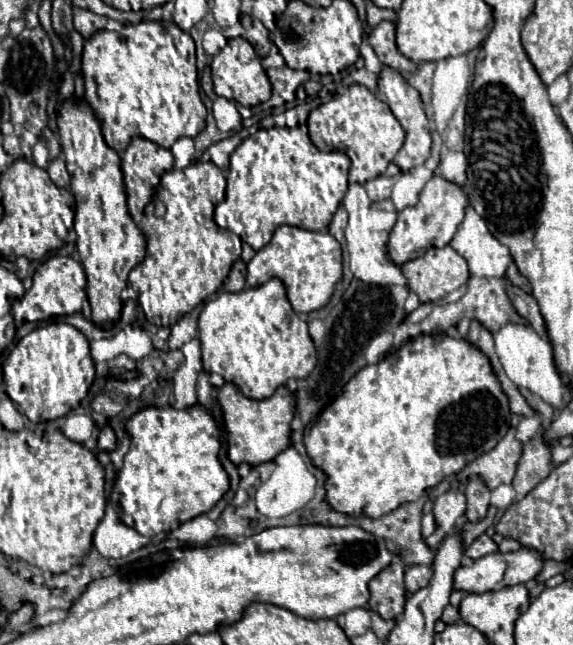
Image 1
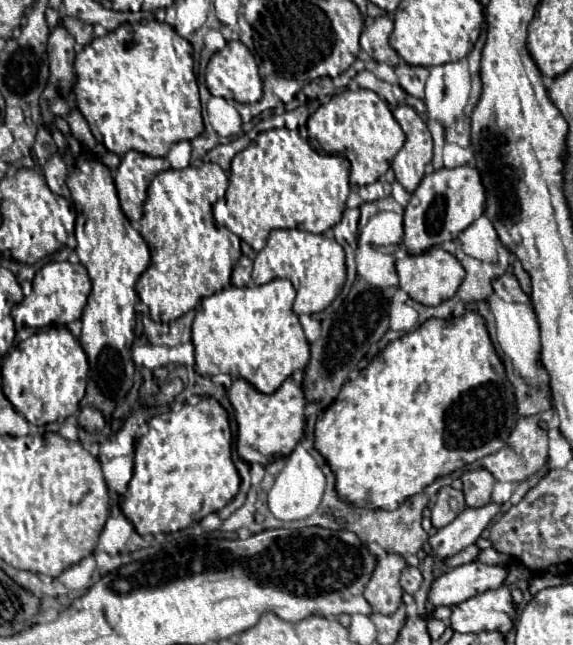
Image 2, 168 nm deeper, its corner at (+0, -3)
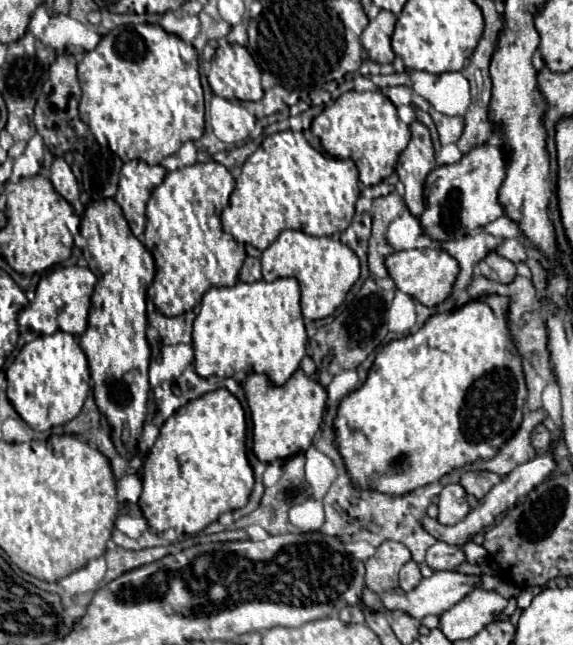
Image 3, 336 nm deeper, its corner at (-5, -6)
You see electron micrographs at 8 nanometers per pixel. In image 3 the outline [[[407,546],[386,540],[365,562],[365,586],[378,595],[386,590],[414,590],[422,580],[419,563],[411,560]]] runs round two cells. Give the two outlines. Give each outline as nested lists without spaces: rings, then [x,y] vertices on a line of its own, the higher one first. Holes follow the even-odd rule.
[[[386,540],[365,562],[365,586],[378,595],[386,590],[399,589],[399,570],[412,558],[401,542]]]
[[[411,559],[406,562],[402,569],[399,570],[399,589],[405,591],[414,590],[422,580],[422,574],[420,573],[419,563]]]

